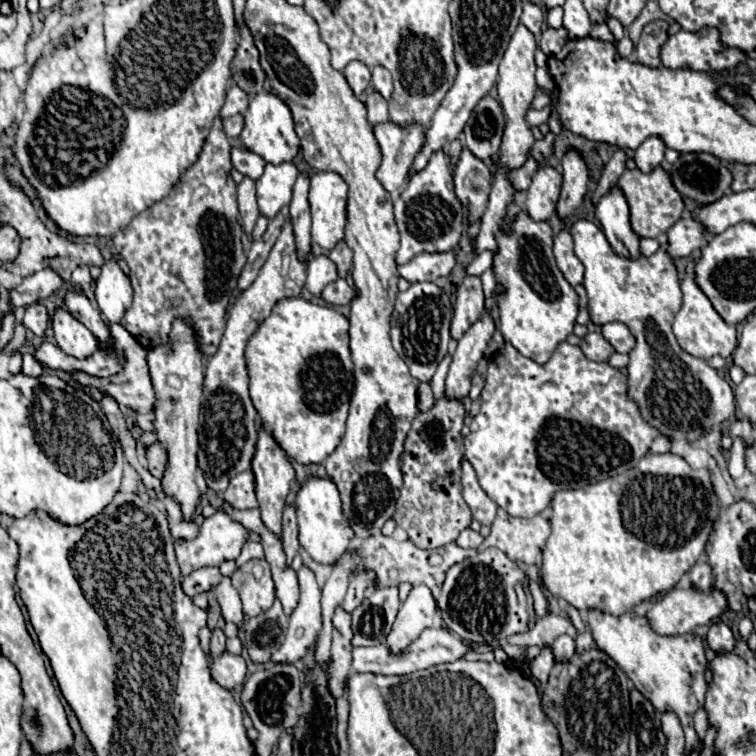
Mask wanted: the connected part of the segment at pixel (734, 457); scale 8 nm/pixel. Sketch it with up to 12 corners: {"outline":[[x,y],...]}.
{"outline":[[734,438],[728,468],[734,478],[742,476],[744,464],[744,442]]}

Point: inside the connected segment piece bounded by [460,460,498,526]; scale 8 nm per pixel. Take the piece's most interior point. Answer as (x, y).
(483, 509)

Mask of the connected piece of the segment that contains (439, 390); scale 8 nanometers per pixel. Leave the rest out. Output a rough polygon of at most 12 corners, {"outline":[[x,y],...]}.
{"outline":[[447,354],[430,382],[435,401],[444,394],[452,357]]}

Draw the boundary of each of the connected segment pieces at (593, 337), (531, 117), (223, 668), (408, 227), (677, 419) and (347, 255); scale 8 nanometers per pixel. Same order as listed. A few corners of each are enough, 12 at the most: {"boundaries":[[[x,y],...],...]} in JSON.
{"boundaries":[[[588,332],[580,340],[584,356],[606,362],[614,348],[600,332]],[[556,98],[544,110],[526,112],[530,126],[540,126],[548,120]],[[224,652],[212,662],[212,680],[226,690],[242,686],[246,662]],[[436,152],[394,200],[396,264],[450,252],[464,230],[450,158]],[[572,224],[594,324],[636,338],[628,400],[672,442],[736,414],[734,392],[672,334],[666,244],[618,256]],[[344,240],[330,250],[330,260],[344,278],[352,268],[352,250]]]}

